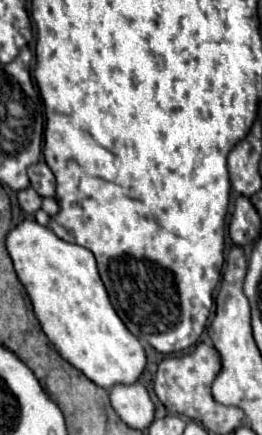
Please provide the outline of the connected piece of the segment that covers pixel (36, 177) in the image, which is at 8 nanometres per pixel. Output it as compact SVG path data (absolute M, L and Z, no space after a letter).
M41 159L39 163L31 165L27 169L31 187L41 195L41 197L53 197L55 195L55 177L53 171L47 167L47 163Z

